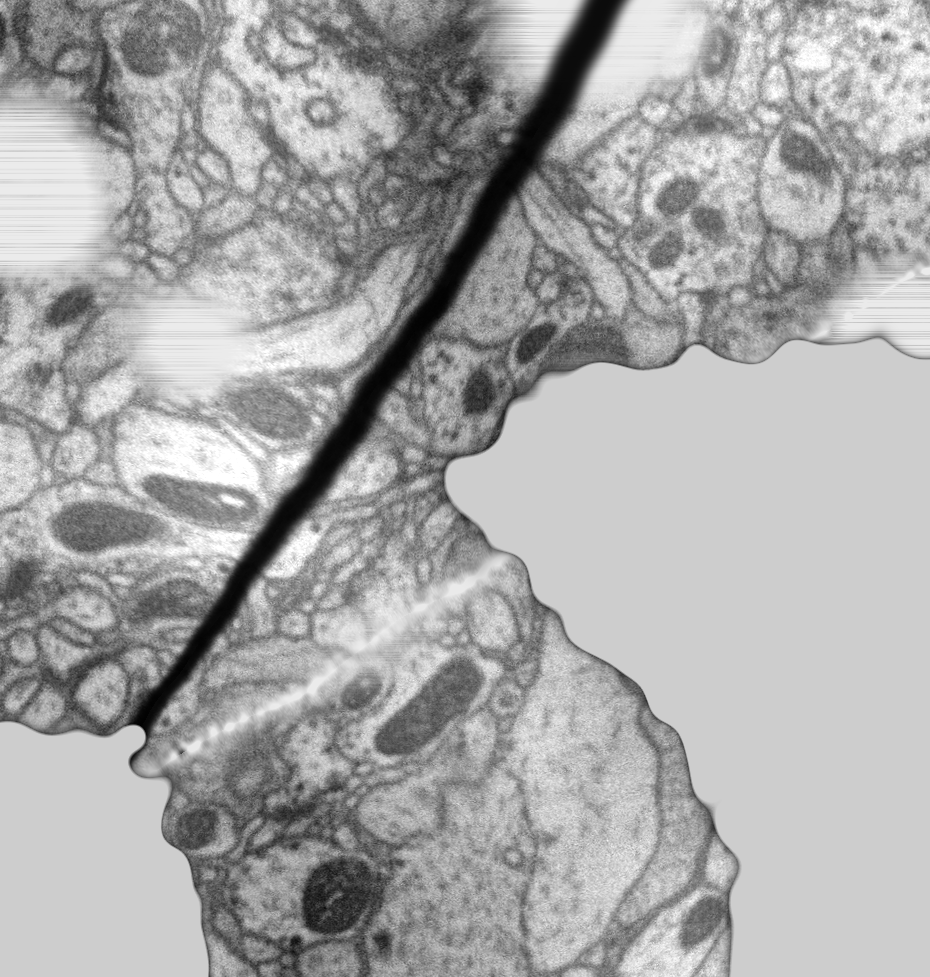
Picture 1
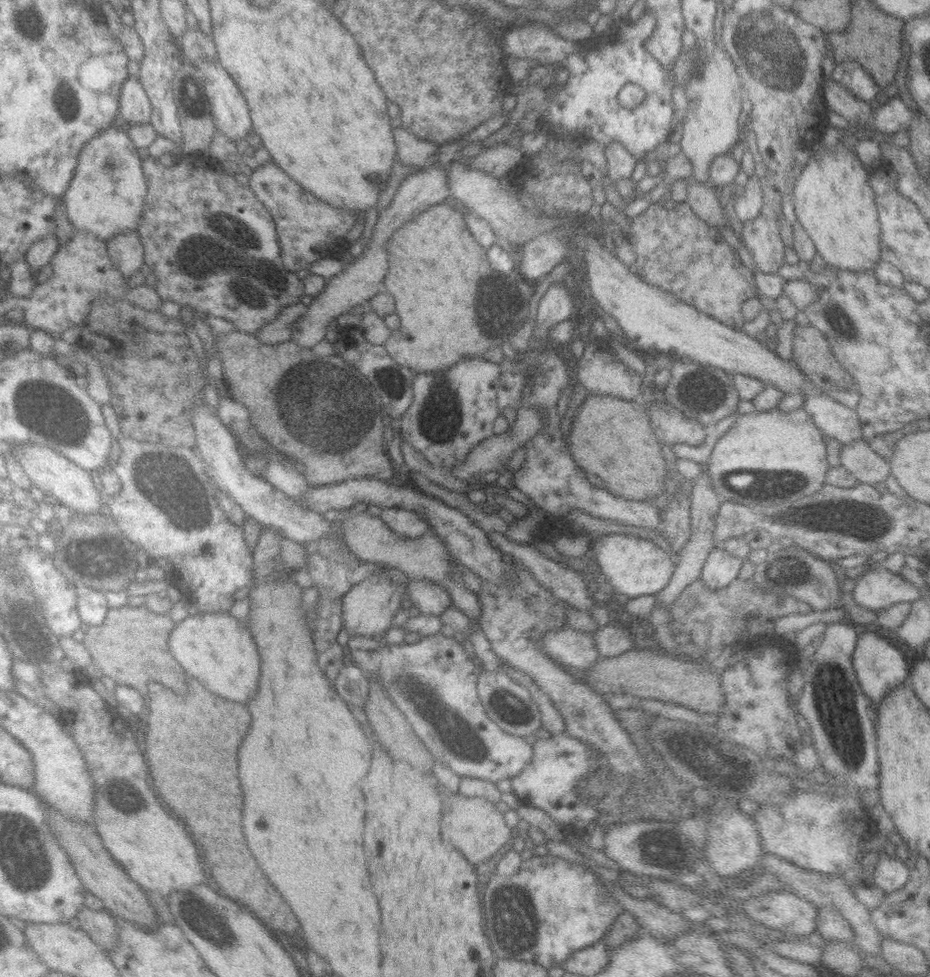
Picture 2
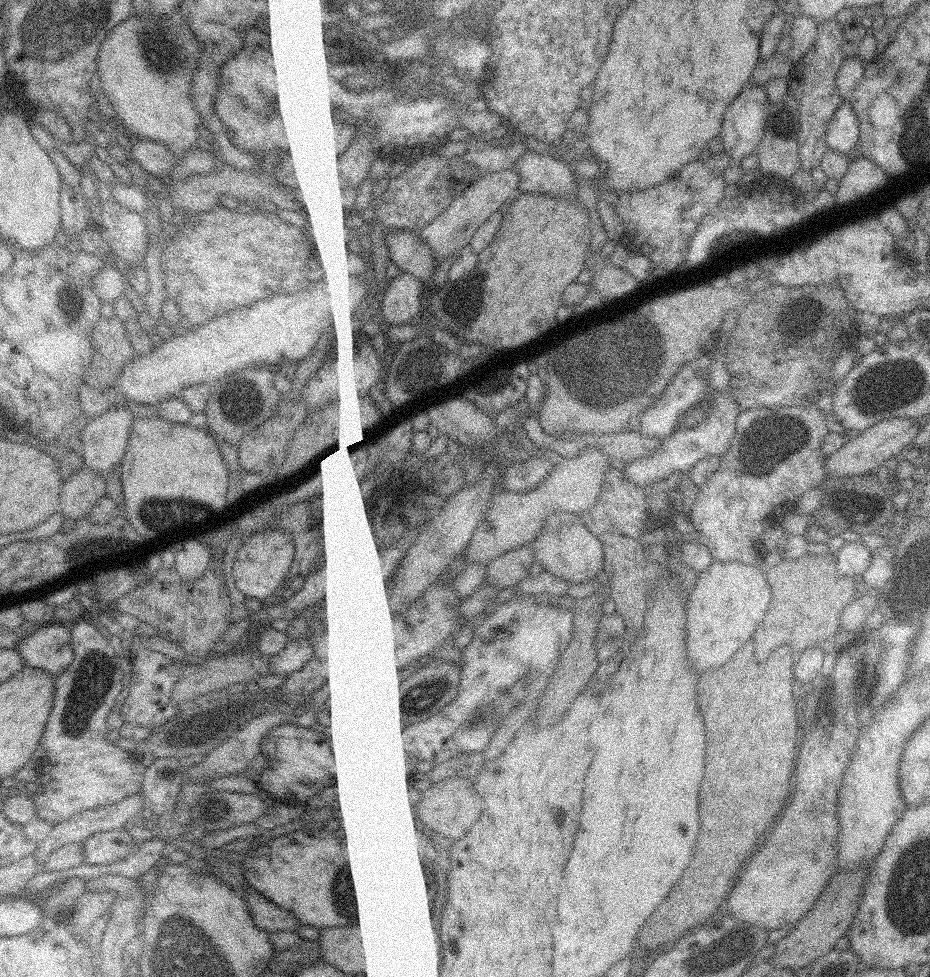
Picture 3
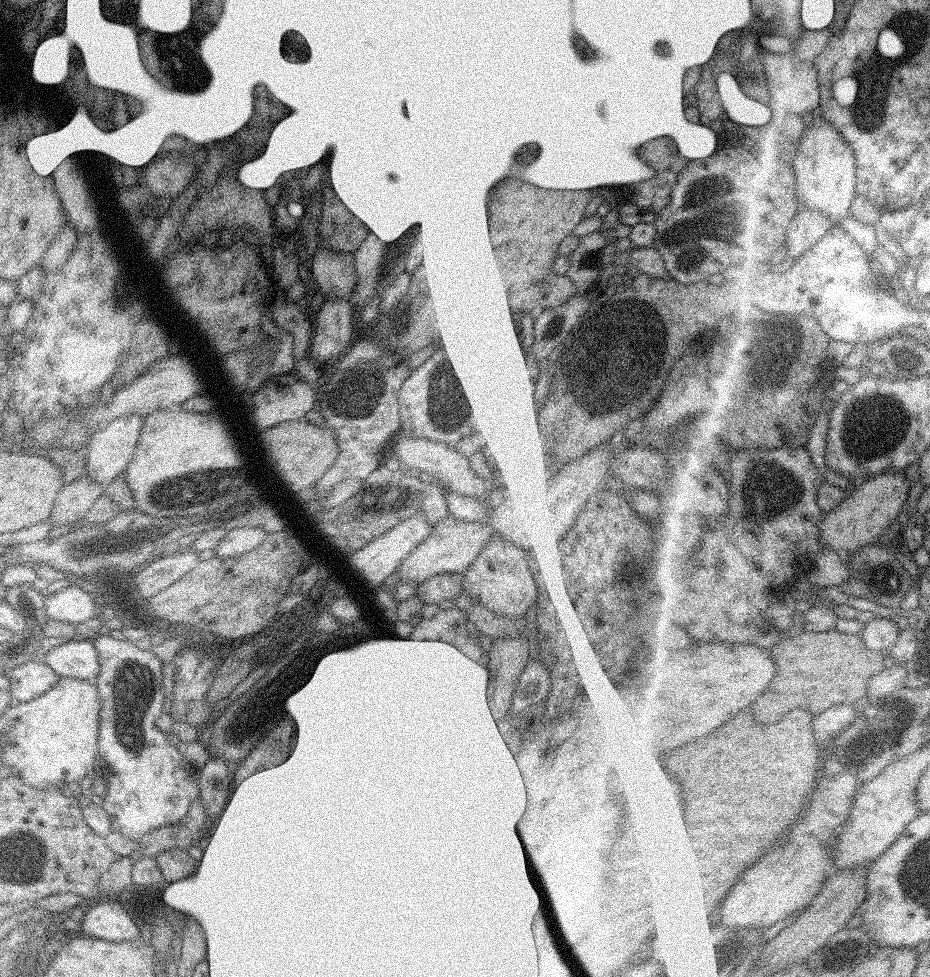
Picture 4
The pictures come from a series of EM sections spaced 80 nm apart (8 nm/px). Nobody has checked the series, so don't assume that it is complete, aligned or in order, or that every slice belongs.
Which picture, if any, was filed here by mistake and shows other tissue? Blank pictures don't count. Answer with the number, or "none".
none

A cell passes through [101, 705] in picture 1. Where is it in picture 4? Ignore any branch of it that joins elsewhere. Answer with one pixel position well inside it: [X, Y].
[75, 660]

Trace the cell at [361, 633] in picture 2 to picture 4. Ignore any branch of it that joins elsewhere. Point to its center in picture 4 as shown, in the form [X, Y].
[502, 580]

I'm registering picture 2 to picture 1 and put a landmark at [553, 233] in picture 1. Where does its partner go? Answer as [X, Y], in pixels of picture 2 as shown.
[365, 283]

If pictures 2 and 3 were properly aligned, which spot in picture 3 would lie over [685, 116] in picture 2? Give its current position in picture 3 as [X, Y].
[190, 109]

